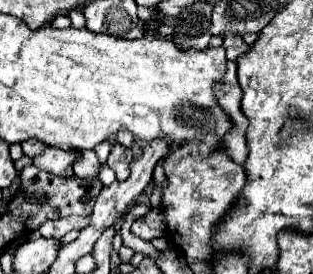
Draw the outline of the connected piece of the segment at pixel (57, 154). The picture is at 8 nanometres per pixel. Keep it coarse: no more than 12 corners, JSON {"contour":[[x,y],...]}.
{"contour":[[46,148],[34,156],[34,166],[52,174],[74,174],[78,150]]}

